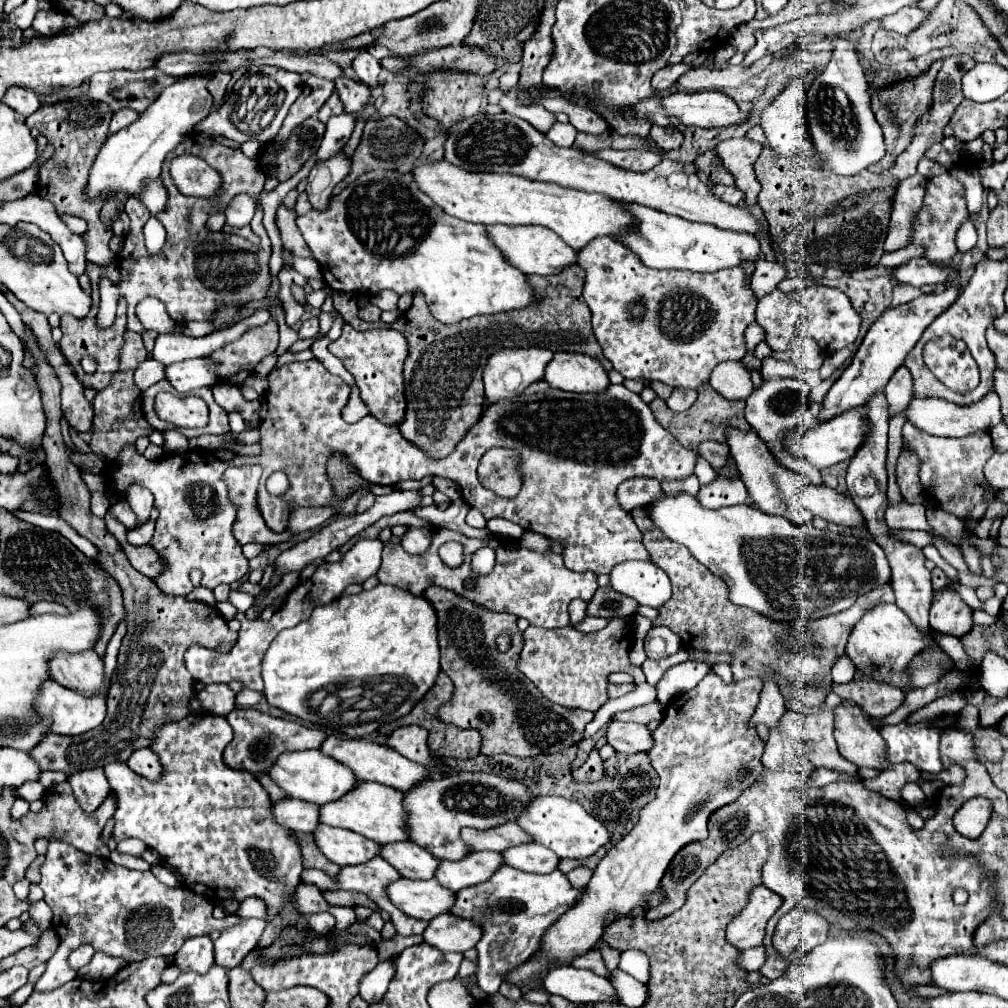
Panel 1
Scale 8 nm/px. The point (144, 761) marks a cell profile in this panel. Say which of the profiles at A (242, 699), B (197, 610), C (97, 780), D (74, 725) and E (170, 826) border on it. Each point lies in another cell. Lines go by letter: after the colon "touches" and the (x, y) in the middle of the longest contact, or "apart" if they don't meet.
A: apart
B: touches (136, 750)
C: apart
D: apart
E: touches (143, 776)

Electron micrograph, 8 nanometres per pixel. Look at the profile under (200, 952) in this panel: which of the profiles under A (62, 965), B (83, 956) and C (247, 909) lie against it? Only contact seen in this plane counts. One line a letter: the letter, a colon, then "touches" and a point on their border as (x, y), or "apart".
A: touches (190, 938)
B: apart
C: apart

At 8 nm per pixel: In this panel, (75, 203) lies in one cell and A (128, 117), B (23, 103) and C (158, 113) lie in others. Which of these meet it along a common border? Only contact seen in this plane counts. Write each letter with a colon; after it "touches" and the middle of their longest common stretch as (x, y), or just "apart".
A: touches (110, 122)
B: touches (33, 112)
C: touches (90, 170)

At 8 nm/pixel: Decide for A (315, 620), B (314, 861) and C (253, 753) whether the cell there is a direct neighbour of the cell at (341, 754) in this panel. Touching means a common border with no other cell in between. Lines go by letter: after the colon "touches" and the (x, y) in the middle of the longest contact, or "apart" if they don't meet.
A: touches (344, 736)
B: apart
C: touches (323, 741)

